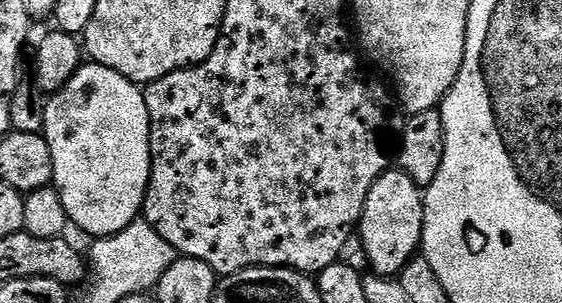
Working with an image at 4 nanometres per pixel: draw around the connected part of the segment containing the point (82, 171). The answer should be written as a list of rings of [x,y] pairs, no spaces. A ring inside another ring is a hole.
[[[83,63],[74,77],[60,91],[53,93],[46,100],[44,126],[42,127],[41,135],[45,136],[48,142],[48,150],[52,150],[53,187],[57,188],[60,194],[60,202],[64,202],[66,219],[73,227],[75,224],[80,231],[87,232],[90,238],[105,238],[120,234],[120,230],[124,230],[139,219],[142,203],[146,201],[146,188],[150,184],[150,111],[146,105],[143,89],[139,85],[133,84],[131,80],[124,78],[124,74],[116,74],[116,70],[112,70],[103,64]]]

